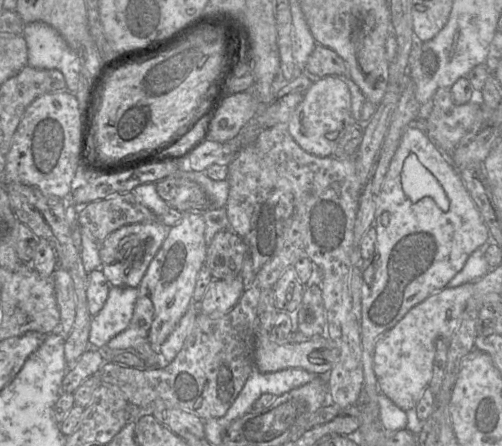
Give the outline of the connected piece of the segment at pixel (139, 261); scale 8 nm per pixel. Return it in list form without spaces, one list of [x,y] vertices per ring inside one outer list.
[[[159,219],[149,223],[127,224],[101,241],[99,244],[100,268],[110,286],[138,288],[150,262],[166,238],[168,229]]]

